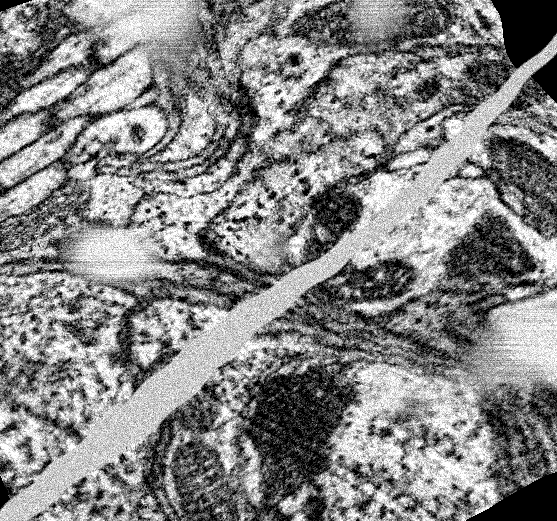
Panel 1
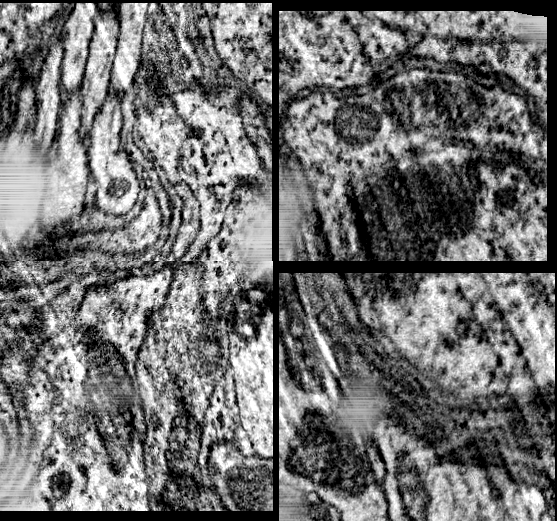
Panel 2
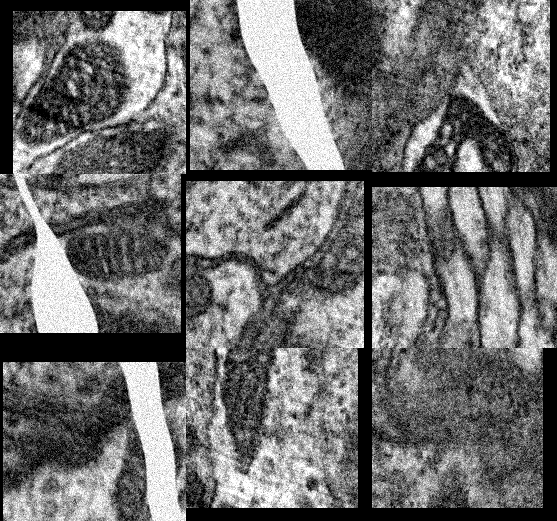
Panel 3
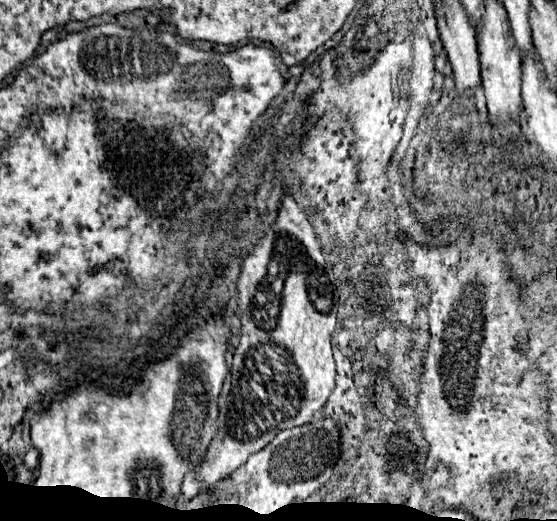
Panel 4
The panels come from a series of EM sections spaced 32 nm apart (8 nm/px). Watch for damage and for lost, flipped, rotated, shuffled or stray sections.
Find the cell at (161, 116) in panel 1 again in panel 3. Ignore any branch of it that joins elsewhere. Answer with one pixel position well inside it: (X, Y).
(460, 287)

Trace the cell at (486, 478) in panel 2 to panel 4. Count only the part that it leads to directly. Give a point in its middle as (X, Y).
(104, 453)

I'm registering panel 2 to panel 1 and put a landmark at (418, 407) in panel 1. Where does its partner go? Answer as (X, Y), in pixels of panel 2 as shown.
(456, 344)

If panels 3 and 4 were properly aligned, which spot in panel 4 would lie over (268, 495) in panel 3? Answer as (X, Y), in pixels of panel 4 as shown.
(486, 449)

